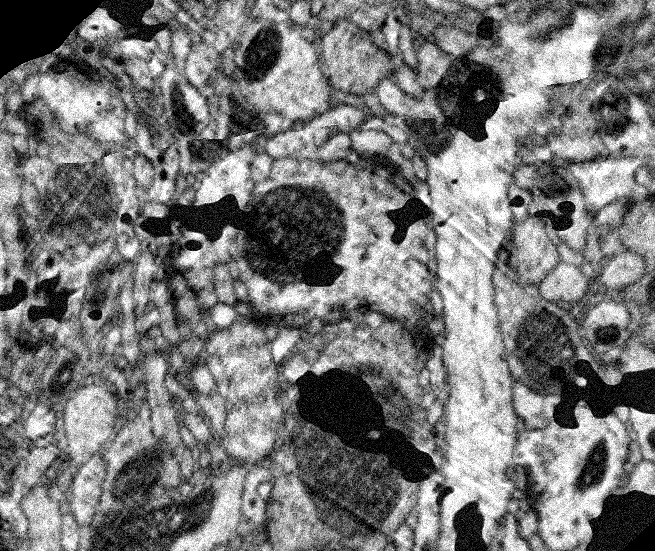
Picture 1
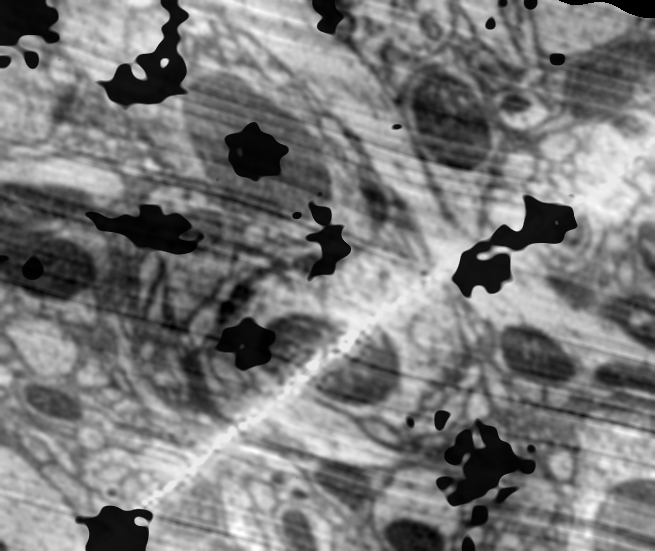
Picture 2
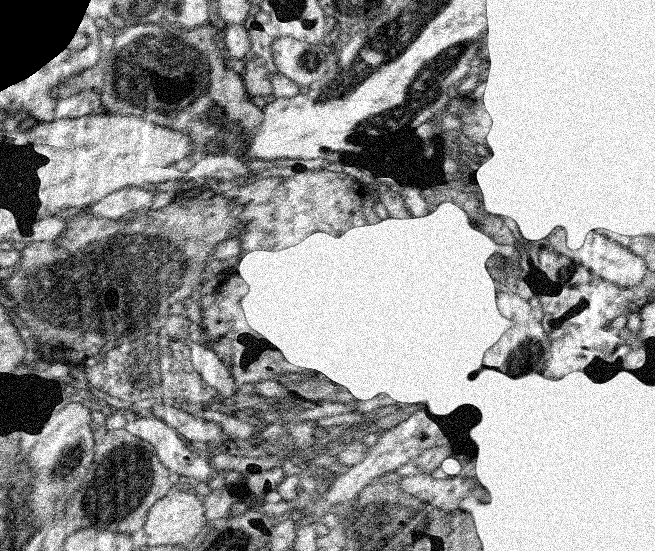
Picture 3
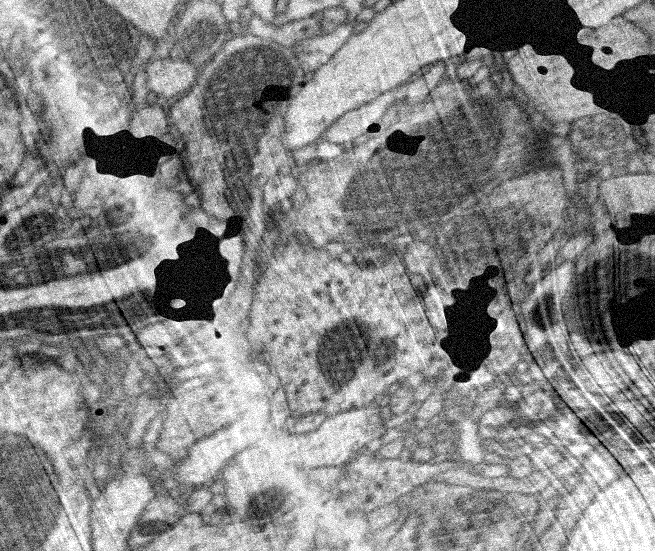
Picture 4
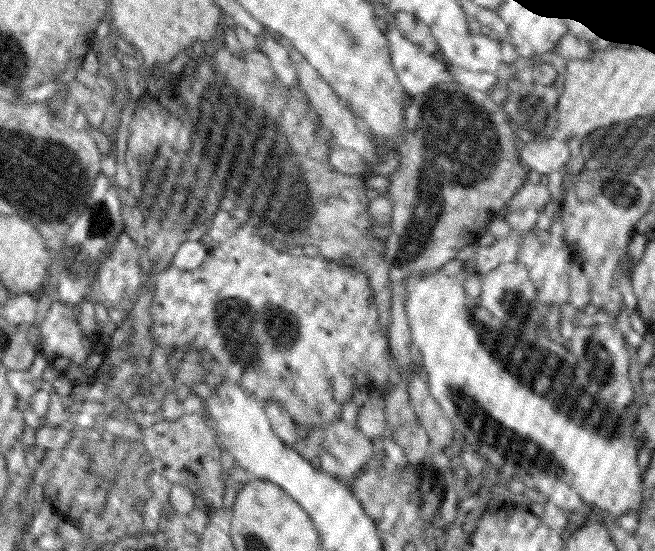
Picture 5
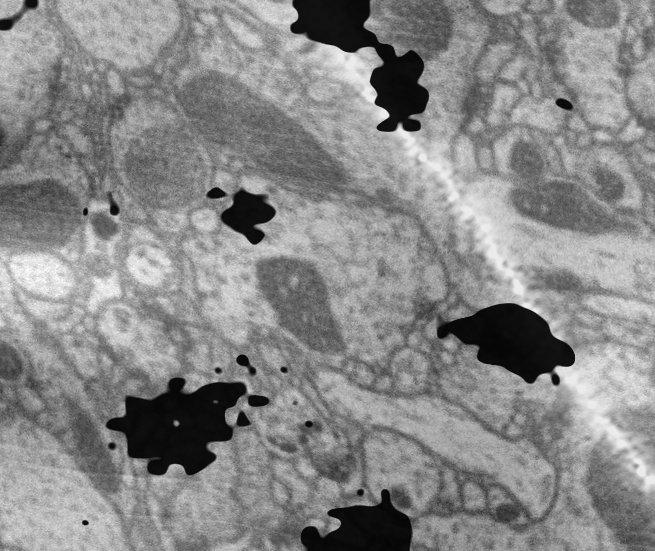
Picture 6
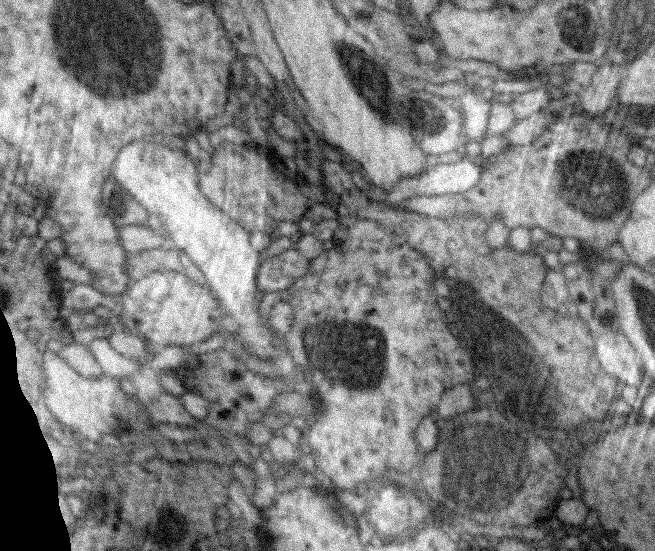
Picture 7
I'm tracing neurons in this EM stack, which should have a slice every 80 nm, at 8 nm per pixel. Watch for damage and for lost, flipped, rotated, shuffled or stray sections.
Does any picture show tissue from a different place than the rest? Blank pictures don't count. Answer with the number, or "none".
none

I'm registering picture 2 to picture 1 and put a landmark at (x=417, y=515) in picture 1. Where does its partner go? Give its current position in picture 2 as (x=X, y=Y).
(x=248, y=58)

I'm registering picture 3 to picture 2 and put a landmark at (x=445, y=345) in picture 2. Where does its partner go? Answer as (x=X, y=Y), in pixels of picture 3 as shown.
(x=337, y=192)

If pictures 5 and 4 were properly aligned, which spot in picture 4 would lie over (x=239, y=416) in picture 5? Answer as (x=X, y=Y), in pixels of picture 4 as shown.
(x=340, y=433)

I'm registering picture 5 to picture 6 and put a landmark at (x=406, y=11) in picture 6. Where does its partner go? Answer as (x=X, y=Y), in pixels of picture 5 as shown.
(x=465, y=133)

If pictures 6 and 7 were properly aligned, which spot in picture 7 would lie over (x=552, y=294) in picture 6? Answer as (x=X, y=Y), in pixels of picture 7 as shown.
(x=285, y=96)

